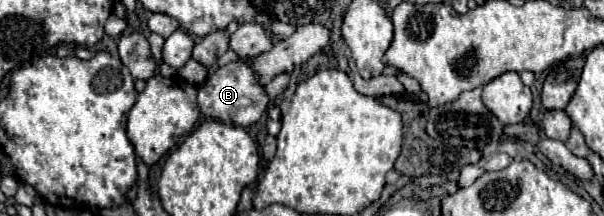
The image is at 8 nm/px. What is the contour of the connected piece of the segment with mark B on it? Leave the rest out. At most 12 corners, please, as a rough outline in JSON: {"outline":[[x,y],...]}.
{"outline":[[233,60],[199,88],[205,118],[251,126],[269,98]]}

